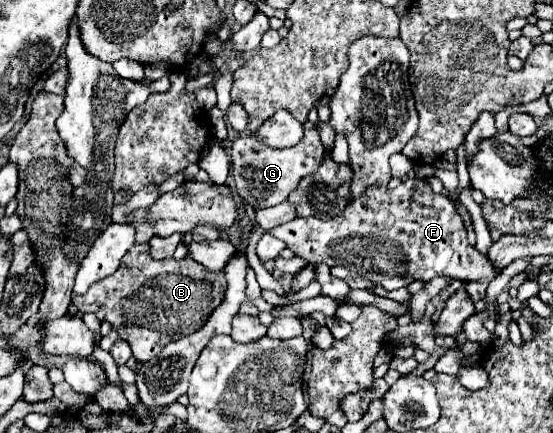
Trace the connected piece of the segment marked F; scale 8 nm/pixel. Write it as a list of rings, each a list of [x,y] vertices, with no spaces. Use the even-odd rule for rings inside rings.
[[[405,179],[397,187],[379,185],[369,187],[359,199],[353,199],[345,211],[333,219],[321,221],[317,217],[299,217],[289,223],[271,229],[271,235],[285,241],[287,247],[307,263],[325,263],[329,267],[343,265],[355,267],[359,275],[369,277],[385,287],[389,287],[395,275],[409,277],[415,281],[429,281],[437,275],[453,277],[459,281],[473,281],[473,279],[495,279],[495,267],[487,257],[483,257],[473,245],[467,241],[467,231],[463,225],[461,215],[457,213],[455,205],[441,193],[433,193],[425,179]]]

